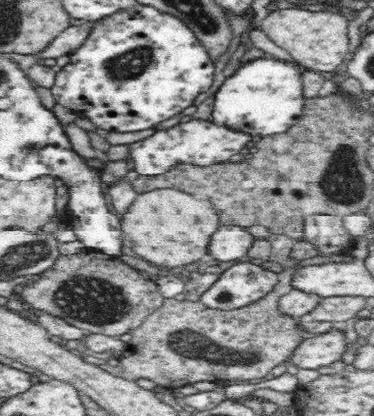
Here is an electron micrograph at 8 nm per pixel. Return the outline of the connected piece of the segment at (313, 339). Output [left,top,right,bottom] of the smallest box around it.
[291,329,348,370]

